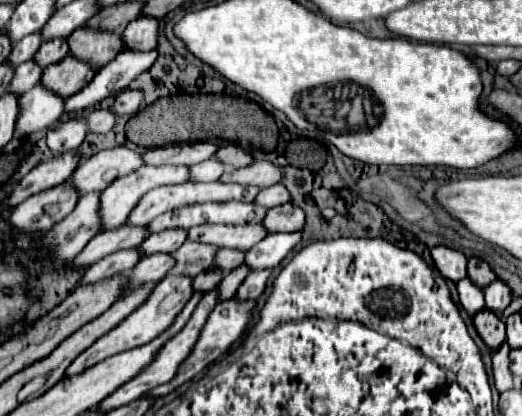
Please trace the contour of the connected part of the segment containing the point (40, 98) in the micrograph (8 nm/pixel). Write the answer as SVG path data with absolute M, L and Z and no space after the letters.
M41 82L21 98L21 114L17 118L17 136L29 136L41 128L49 128L61 120L65 98L49 90Z

